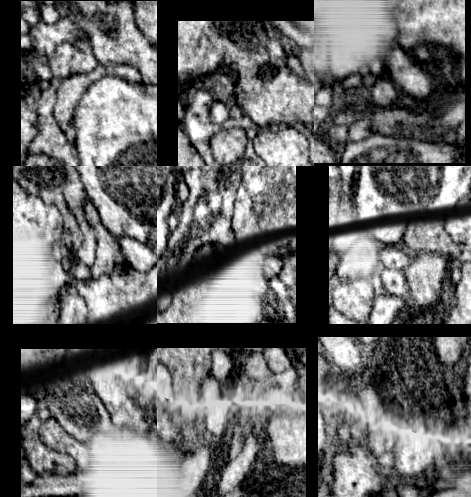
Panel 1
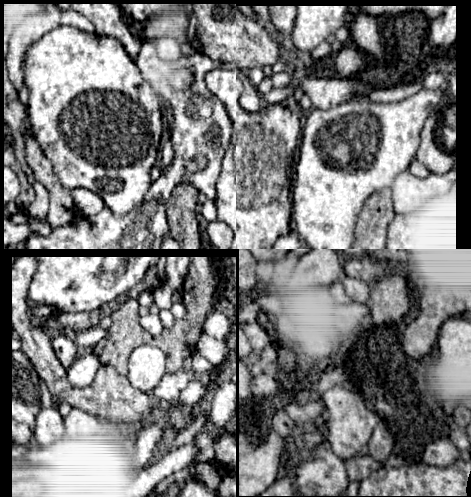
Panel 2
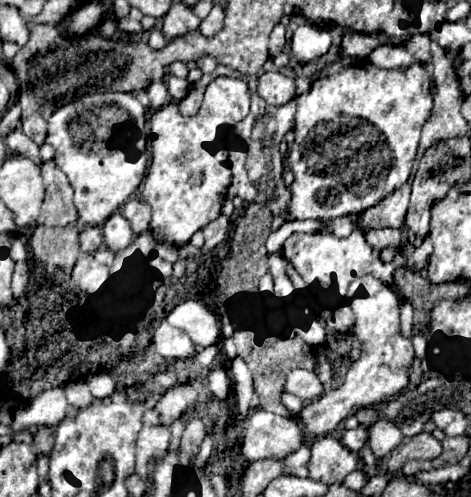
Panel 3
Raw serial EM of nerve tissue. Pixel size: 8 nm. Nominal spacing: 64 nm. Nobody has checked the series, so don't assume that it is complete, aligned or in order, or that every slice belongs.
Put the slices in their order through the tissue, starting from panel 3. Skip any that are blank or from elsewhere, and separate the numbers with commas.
3, 1, 2

